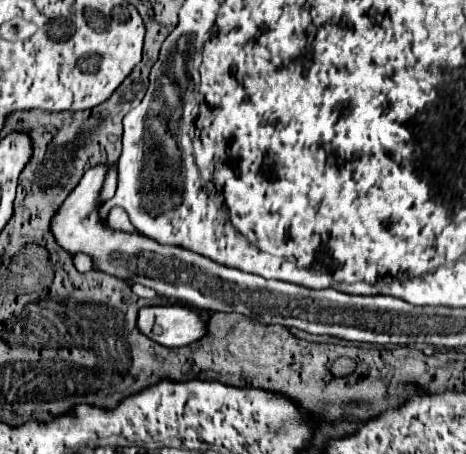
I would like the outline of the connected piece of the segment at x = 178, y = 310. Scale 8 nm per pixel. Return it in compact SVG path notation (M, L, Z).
M155 305L139 311L137 327L143 335L165 347L183 347L199 341L207 333L201 315L181 305Z

